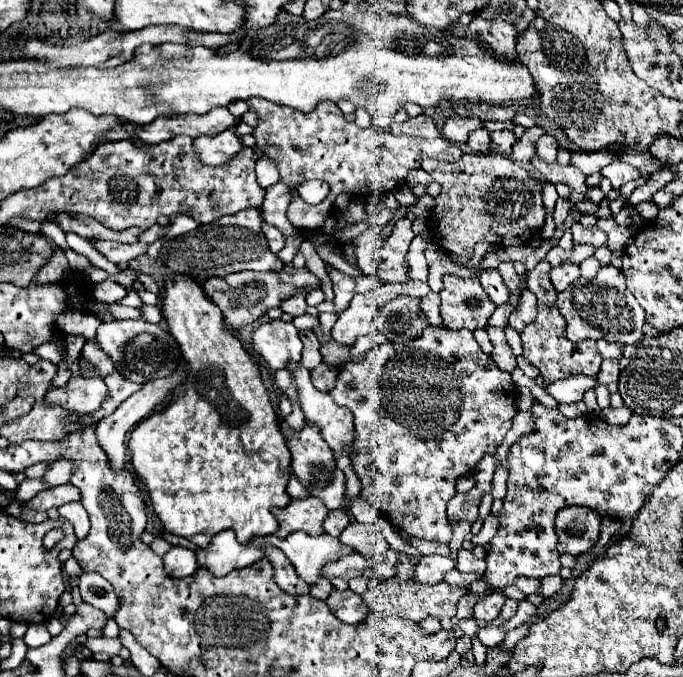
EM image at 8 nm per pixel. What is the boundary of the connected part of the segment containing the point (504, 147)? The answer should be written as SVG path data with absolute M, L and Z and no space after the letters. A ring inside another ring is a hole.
M505 130L505 132L493 132L491 134L491 152L497 154L511 154L515 144L515 134Z

